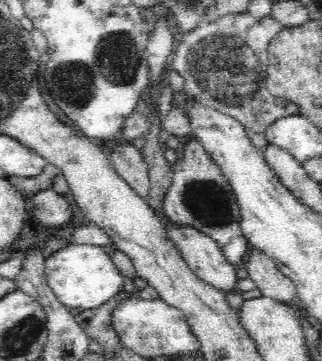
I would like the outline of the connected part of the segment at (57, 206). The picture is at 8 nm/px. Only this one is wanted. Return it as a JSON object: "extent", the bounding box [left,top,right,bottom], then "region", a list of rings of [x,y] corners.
{"extent":[31,189,73,226],"region":[[[52,189],[31,196],[33,215],[45,226],[61,226],[73,218],[69,200]]]}

